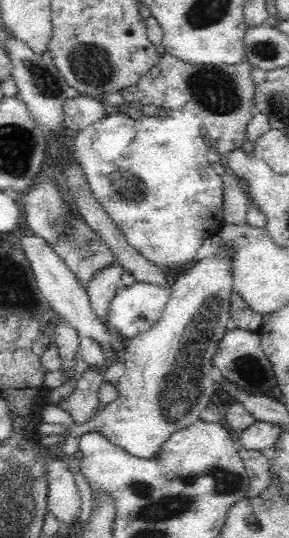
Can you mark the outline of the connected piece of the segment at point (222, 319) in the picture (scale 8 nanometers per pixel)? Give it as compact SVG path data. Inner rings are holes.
M222 249L216 252L215 255L207 257L205 259L200 259L197 264L189 269L185 275L181 276L172 285L172 292L170 295L170 300L164 307L164 312L160 317L161 321L157 321L155 325L151 326L146 333L141 333L137 337L133 337L129 340L129 349L124 349L121 353L121 361L125 363L125 374L121 379L119 379L117 384L117 390L119 390L119 397L115 399L112 403L105 404L101 410L95 414L94 418L89 419L82 424L74 423L74 419L65 410L62 410L58 405L47 406L47 409L43 410L43 417L47 417L47 421L43 423L48 424L64 424L71 428L71 435L73 437L79 438L83 433L91 431L91 429L98 429L111 443L122 447L124 451L129 452L135 457L143 458L143 460L149 460L155 457L155 453L158 453L159 447L162 447L163 443L167 441L167 437L170 437L171 433L175 433L181 429L185 429L188 425L195 423L197 420L201 420L201 413L210 405L212 396L215 393L217 384L213 379L211 379L211 370L214 368L212 365L212 358L218 349L219 341L224 337L224 333L230 323L231 312L229 311L229 299L231 299L231 293L233 293L233 280L231 280L231 259L230 253L225 253Z

